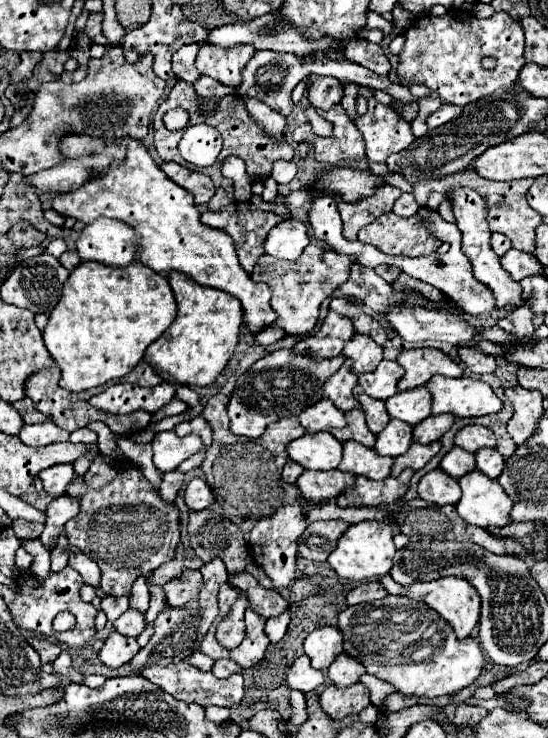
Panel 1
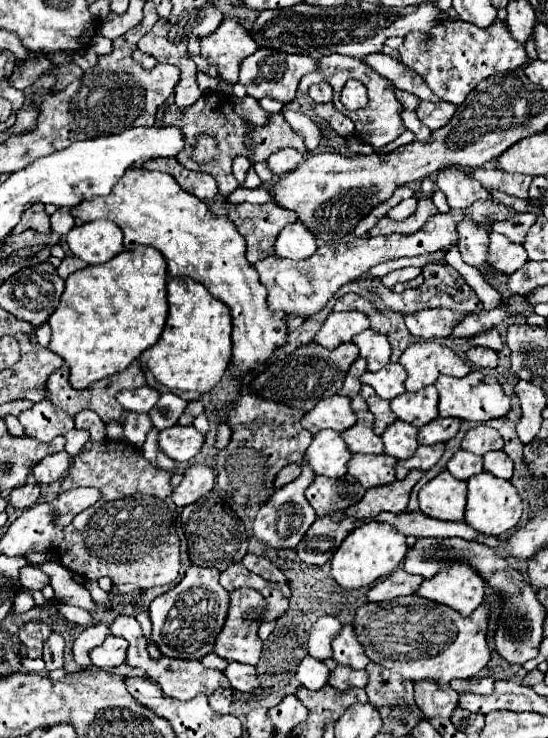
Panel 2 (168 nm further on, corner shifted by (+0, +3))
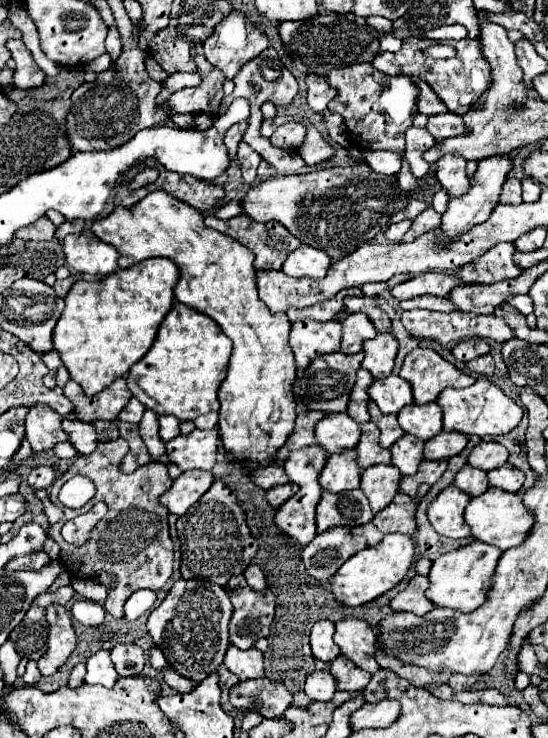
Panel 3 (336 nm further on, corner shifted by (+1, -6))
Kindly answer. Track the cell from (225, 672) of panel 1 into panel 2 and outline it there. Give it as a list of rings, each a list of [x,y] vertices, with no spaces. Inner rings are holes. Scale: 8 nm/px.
[[[231,662],[225,668],[225,676],[229,678],[231,686],[235,690],[239,690],[239,692],[251,692],[251,690],[259,688],[259,680],[257,680],[255,666],[241,664],[241,662]]]

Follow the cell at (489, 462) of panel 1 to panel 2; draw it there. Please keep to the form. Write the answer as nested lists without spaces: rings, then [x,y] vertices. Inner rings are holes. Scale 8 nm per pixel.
[[[503,450],[487,452],[483,456],[483,468],[485,468],[485,472],[489,472],[497,478],[503,478],[503,480],[509,480],[513,476],[513,462]]]

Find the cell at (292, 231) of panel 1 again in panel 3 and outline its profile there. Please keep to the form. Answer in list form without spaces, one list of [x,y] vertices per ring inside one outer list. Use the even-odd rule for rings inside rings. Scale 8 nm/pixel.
[[[300,245],[296,251],[292,251],[282,265],[282,271],[290,277],[312,277],[312,279],[322,279],[328,273],[328,265],[332,259],[314,247]]]

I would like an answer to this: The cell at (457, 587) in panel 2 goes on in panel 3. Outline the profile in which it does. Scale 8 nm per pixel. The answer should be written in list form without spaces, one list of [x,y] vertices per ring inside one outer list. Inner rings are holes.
[[[472,541],[466,547],[440,555],[430,569],[430,575],[428,575],[430,587],[426,591],[426,597],[438,607],[460,609],[464,613],[478,609],[480,605],[484,605],[488,597],[488,589],[492,587],[492,573],[496,571],[496,561],[500,559],[500,555],[502,555],[502,549],[496,549],[480,541]]]

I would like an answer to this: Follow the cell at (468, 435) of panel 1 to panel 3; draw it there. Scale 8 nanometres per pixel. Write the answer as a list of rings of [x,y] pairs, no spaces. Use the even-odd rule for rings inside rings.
[[[482,441],[478,443],[470,457],[468,457],[468,463],[472,467],[478,467],[478,469],[484,469],[484,471],[492,471],[492,469],[498,469],[502,467],[504,463],[508,461],[508,451],[504,445],[500,443],[492,443],[492,441]]]

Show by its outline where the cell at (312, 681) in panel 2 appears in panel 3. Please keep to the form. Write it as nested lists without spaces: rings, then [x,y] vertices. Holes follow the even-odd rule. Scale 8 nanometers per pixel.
[[[314,671],[308,675],[304,691],[312,701],[330,701],[336,693],[336,679],[328,671]]]

